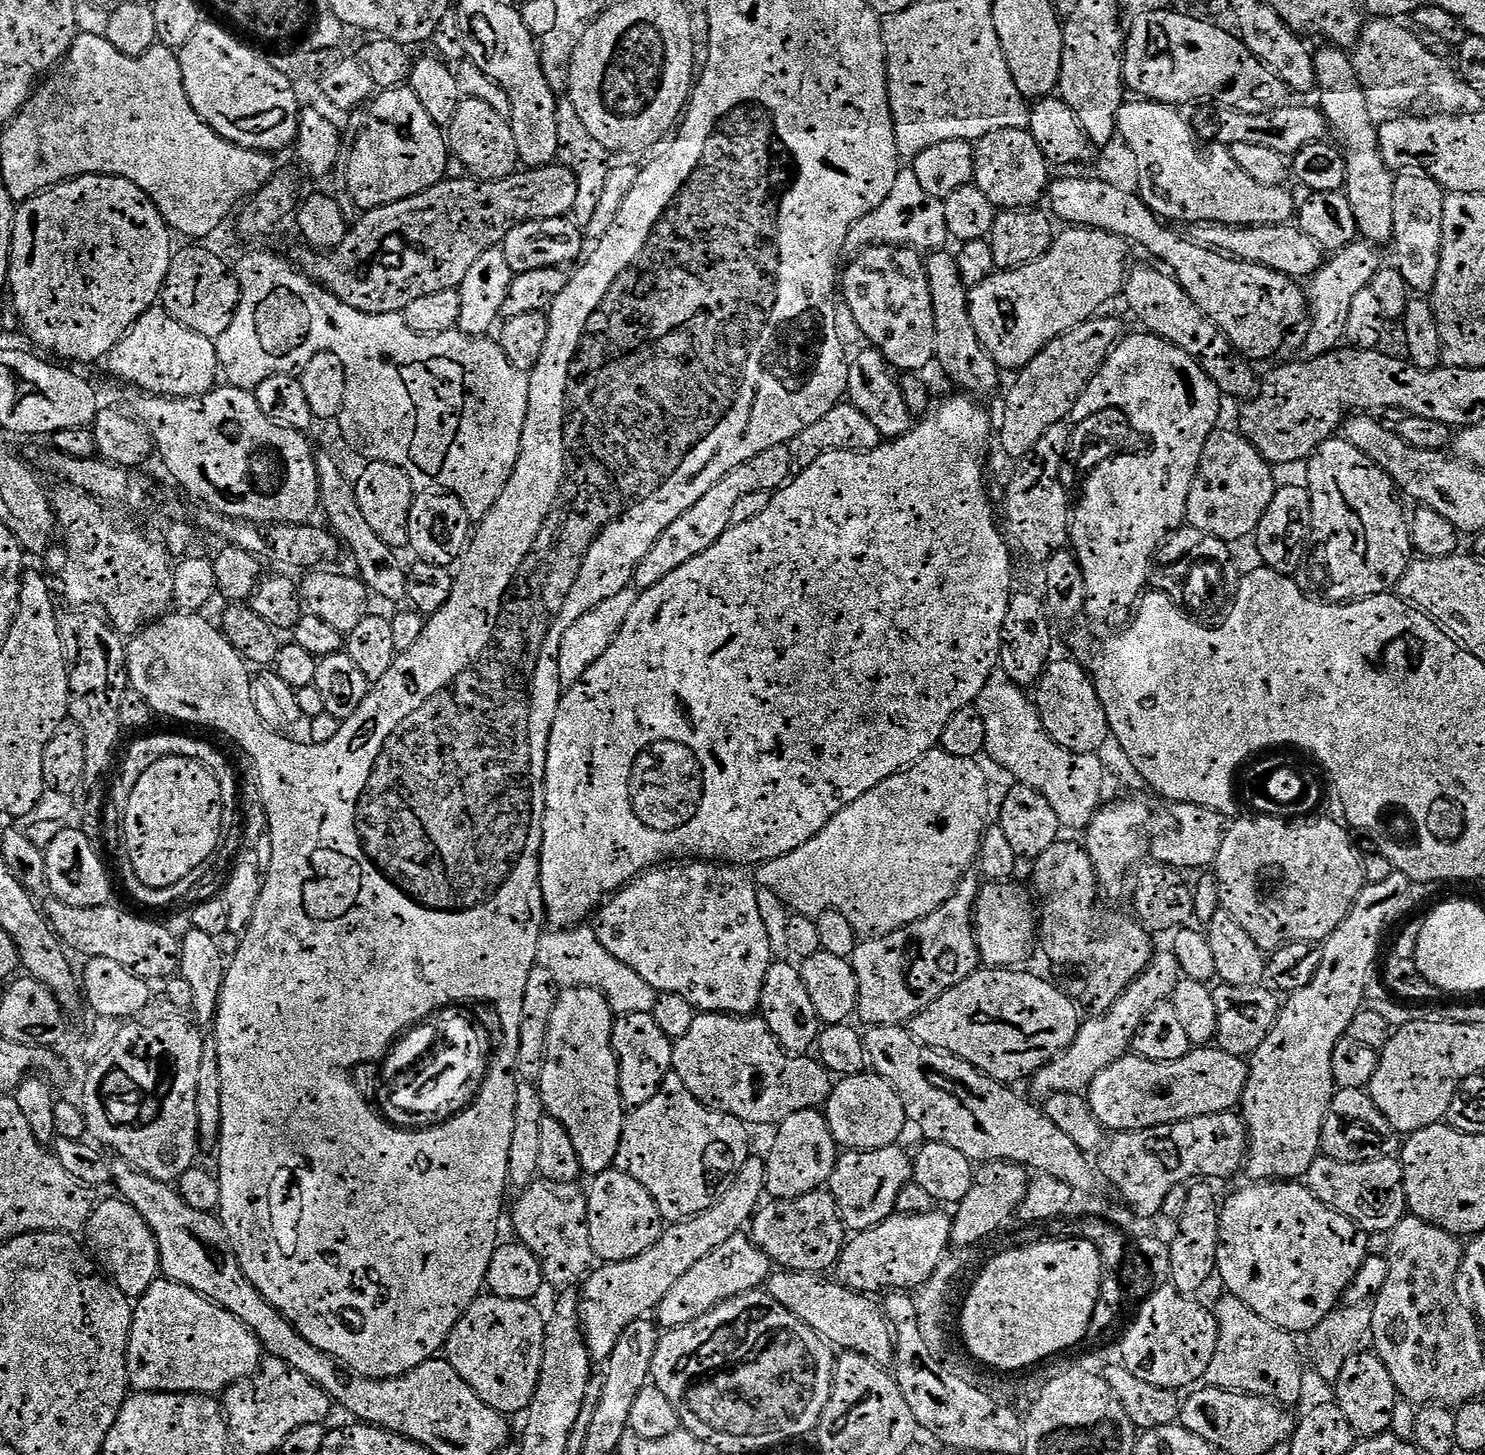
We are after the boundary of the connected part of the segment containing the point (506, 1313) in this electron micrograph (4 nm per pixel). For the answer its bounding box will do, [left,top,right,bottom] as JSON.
[446,1294,544,1414]

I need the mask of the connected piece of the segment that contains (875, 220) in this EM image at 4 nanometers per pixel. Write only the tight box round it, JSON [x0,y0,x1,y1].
[863,170,946,248]

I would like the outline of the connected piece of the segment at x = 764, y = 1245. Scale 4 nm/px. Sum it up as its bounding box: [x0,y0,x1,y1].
[750,1191,846,1272]

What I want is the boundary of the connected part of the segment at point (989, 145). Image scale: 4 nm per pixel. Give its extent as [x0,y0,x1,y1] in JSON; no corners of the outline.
[972,128,1046,194]

